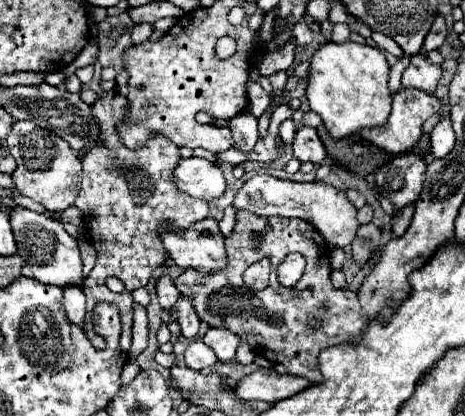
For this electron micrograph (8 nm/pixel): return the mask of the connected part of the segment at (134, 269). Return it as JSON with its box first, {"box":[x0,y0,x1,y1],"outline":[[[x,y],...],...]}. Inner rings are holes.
{"box":[74,91,210,345],"outline":[[[108,91],[92,105],[92,113],[102,127],[104,143],[84,153],[82,185],[74,205],[84,213],[86,235],[90,235],[88,239],[92,239],[92,245],[98,251],[98,263],[86,279],[88,303],[84,317],[84,331],[90,331],[86,335],[94,345],[94,305],[100,301],[110,303],[110,289],[104,285],[104,279],[118,277],[124,283],[125,291],[116,294],[131,295],[132,289],[148,285],[154,269],[162,263],[162,259],[168,257],[156,235],[156,227],[162,221],[170,221],[178,227],[188,227],[204,219],[210,205],[208,201],[184,195],[172,183],[172,169],[174,163],[180,159],[180,153],[170,139],[164,139],[164,135],[152,135],[152,139],[148,139],[148,143],[136,151],[120,143],[118,127],[120,123],[124,123],[124,115],[128,115],[126,97],[122,97],[118,91]],[[156,249],[160,249],[160,255],[152,253]],[[150,259],[154,259],[154,263],[150,263]]]}

